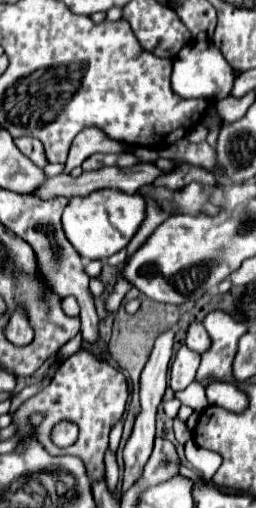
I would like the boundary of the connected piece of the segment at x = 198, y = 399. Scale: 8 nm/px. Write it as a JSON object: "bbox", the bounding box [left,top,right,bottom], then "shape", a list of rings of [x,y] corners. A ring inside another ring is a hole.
{"bbox":[175,383,209,411],"shape":[[[191,383],[187,389],[175,393],[175,397],[177,397],[183,405],[189,405],[189,407],[195,409],[195,411],[203,411],[203,409],[209,405],[209,401],[207,401],[207,397],[205,397],[205,389],[203,389],[199,383]]]}

